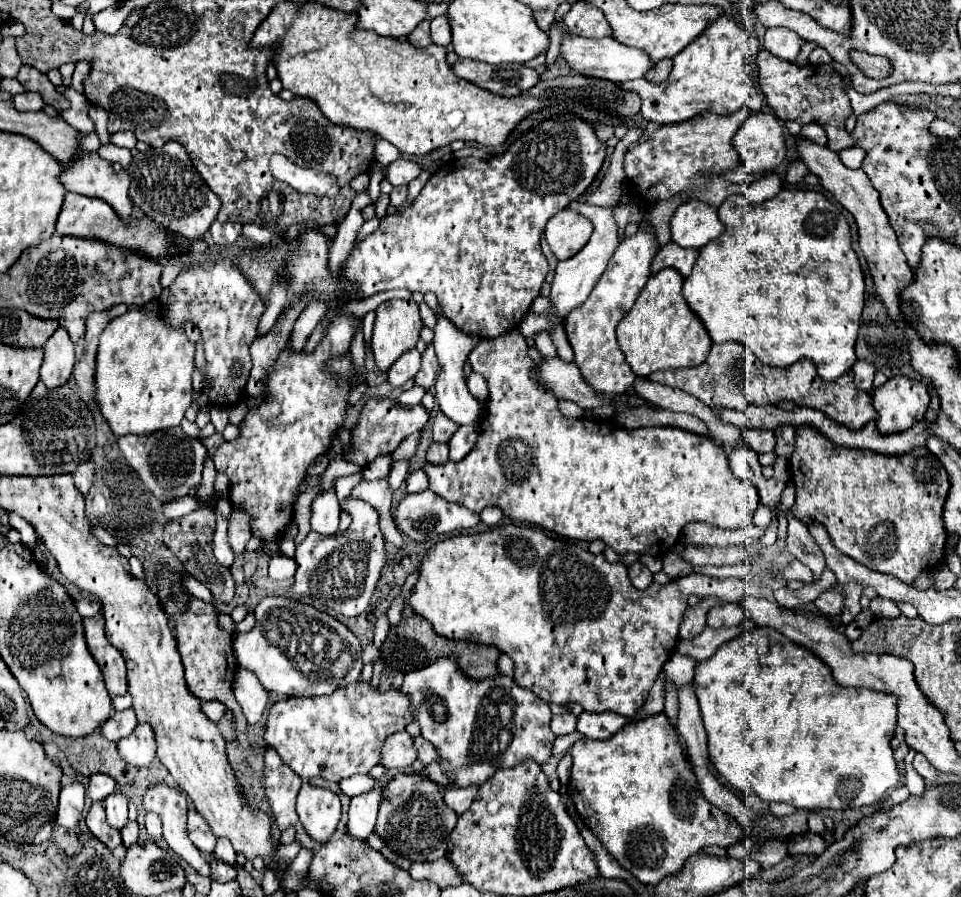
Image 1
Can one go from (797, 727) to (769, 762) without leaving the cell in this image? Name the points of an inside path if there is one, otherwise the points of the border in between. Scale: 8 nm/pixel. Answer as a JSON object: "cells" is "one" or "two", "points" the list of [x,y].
{"cells":"one","points":[[776,739]]}

